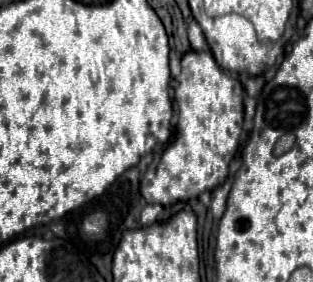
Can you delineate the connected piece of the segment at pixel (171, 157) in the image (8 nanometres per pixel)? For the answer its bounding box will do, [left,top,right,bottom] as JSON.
[141,49,243,205]

